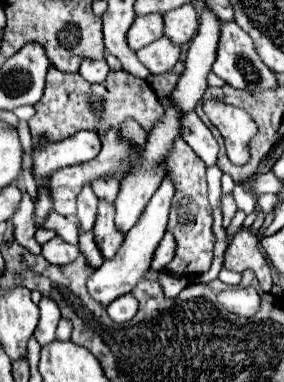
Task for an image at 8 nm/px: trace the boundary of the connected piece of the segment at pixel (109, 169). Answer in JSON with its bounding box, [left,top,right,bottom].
[29,66,163,216]

